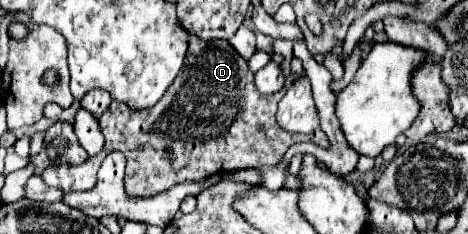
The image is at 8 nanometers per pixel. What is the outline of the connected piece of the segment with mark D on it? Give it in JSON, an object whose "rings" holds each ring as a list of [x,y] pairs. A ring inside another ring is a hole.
{"rings":[[[190,35],[188,53],[184,67],[180,69],[174,83],[168,87],[168,91],[162,95],[162,99],[142,111],[132,111],[128,105],[120,101],[112,101],[108,111],[100,117],[100,131],[104,135],[104,149],[88,157],[82,165],[60,165],[60,167],[48,167],[42,173],[42,179],[56,189],[68,191],[88,191],[96,183],[96,173],[104,157],[112,151],[122,151],[126,155],[126,177],[124,187],[128,195],[132,197],[152,197],[162,191],[168,191],[172,185],[182,181],[202,181],[210,175],[228,175],[238,169],[246,167],[270,167],[278,165],[286,149],[300,141],[310,141],[322,149],[328,147],[328,139],[324,131],[318,127],[310,135],[298,135],[284,131],[276,123],[276,105],[284,97],[286,89],[282,89],[276,95],[260,95],[254,87],[254,73],[248,69],[248,61],[242,59],[234,47],[230,47],[228,41],[202,41],[196,35]]]}

